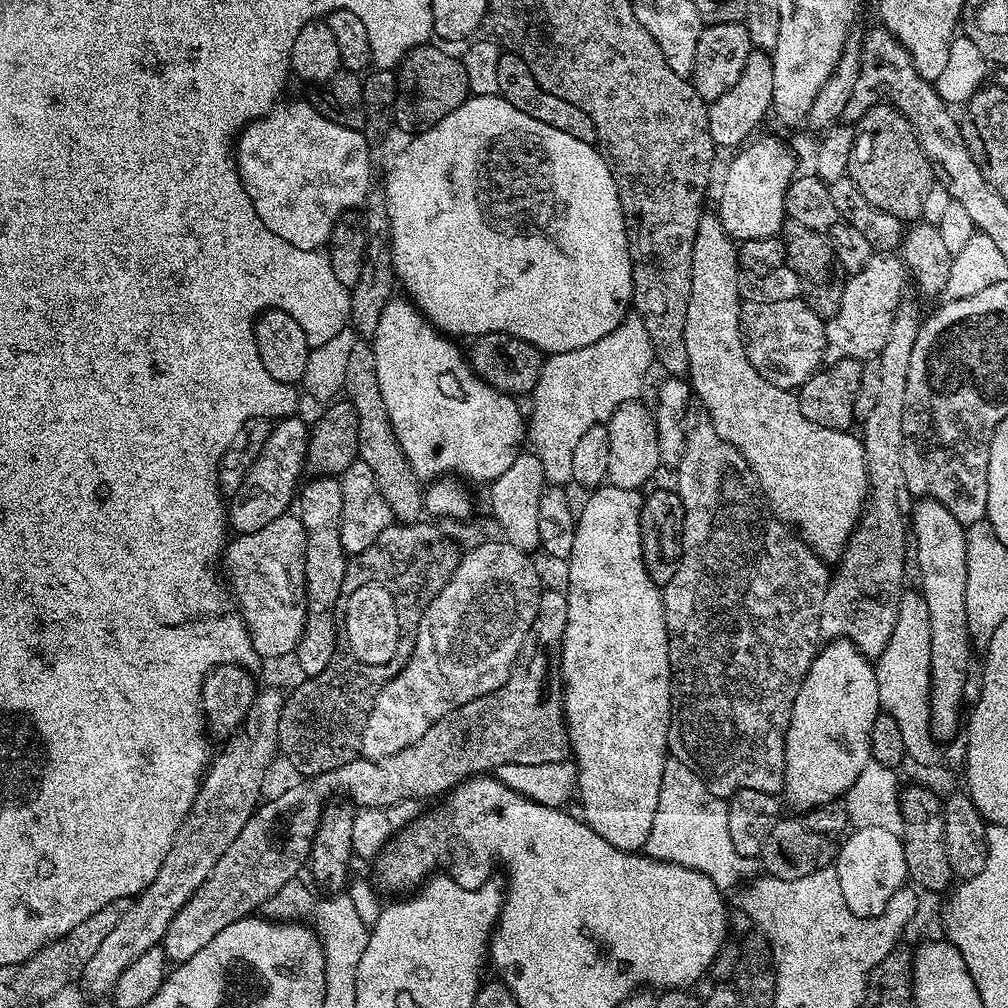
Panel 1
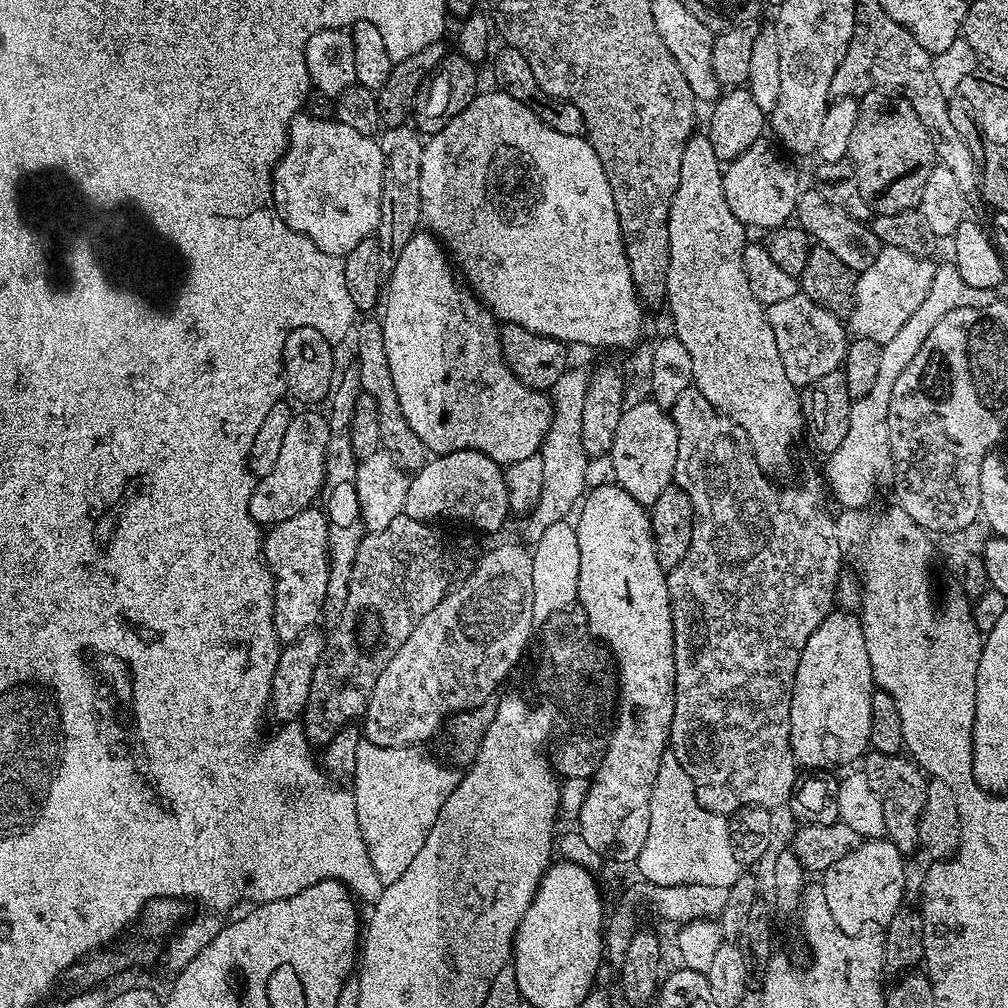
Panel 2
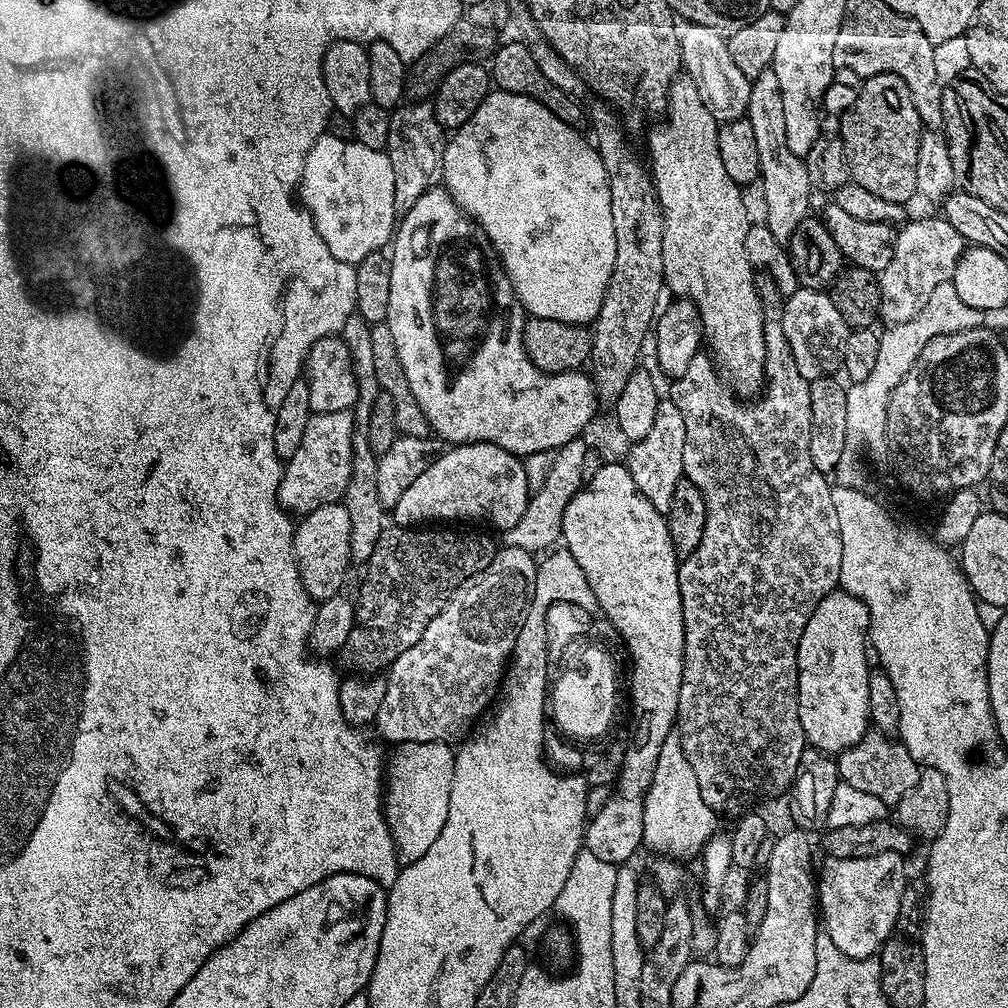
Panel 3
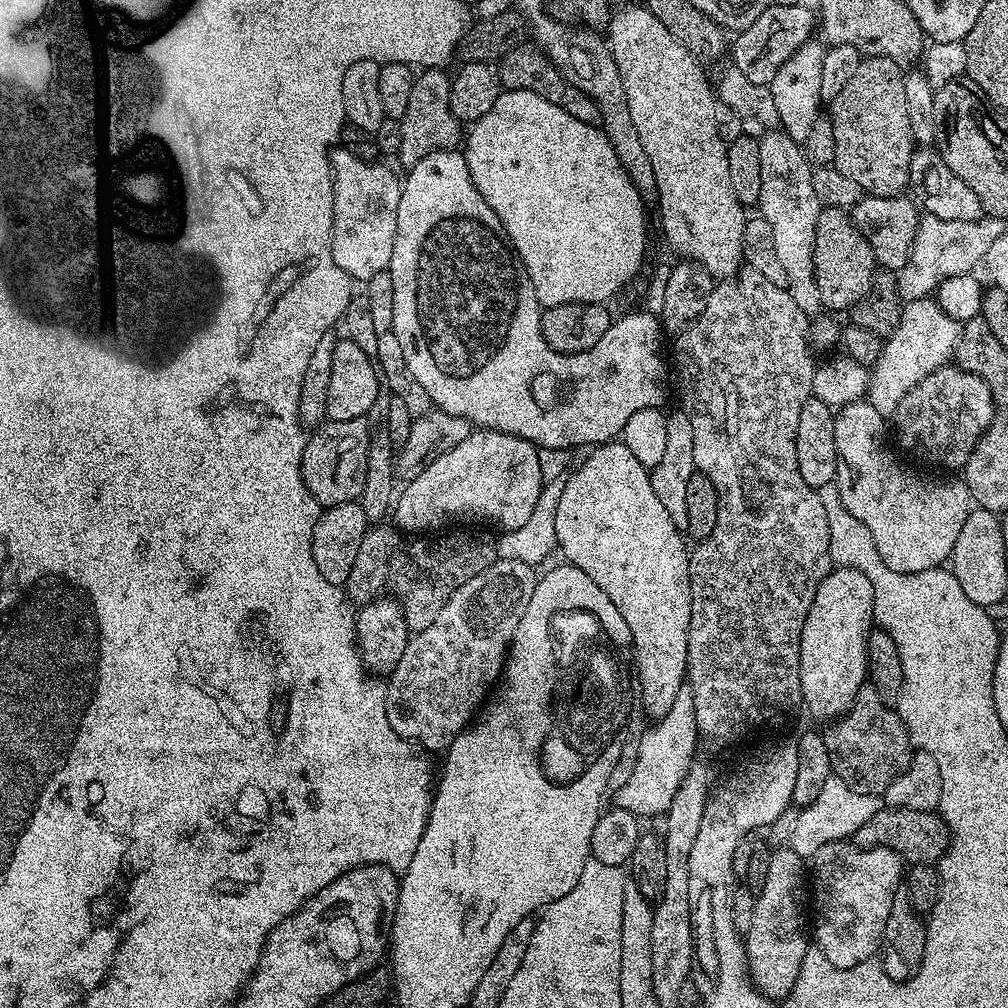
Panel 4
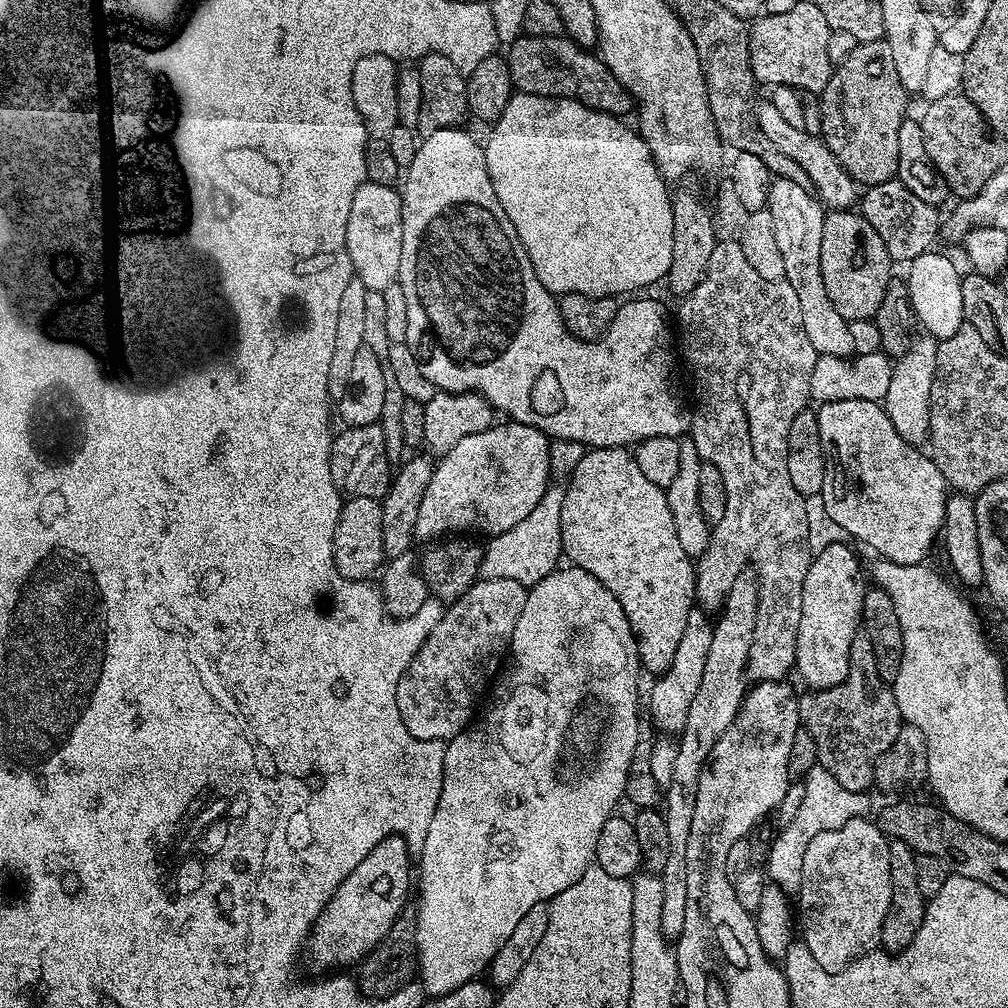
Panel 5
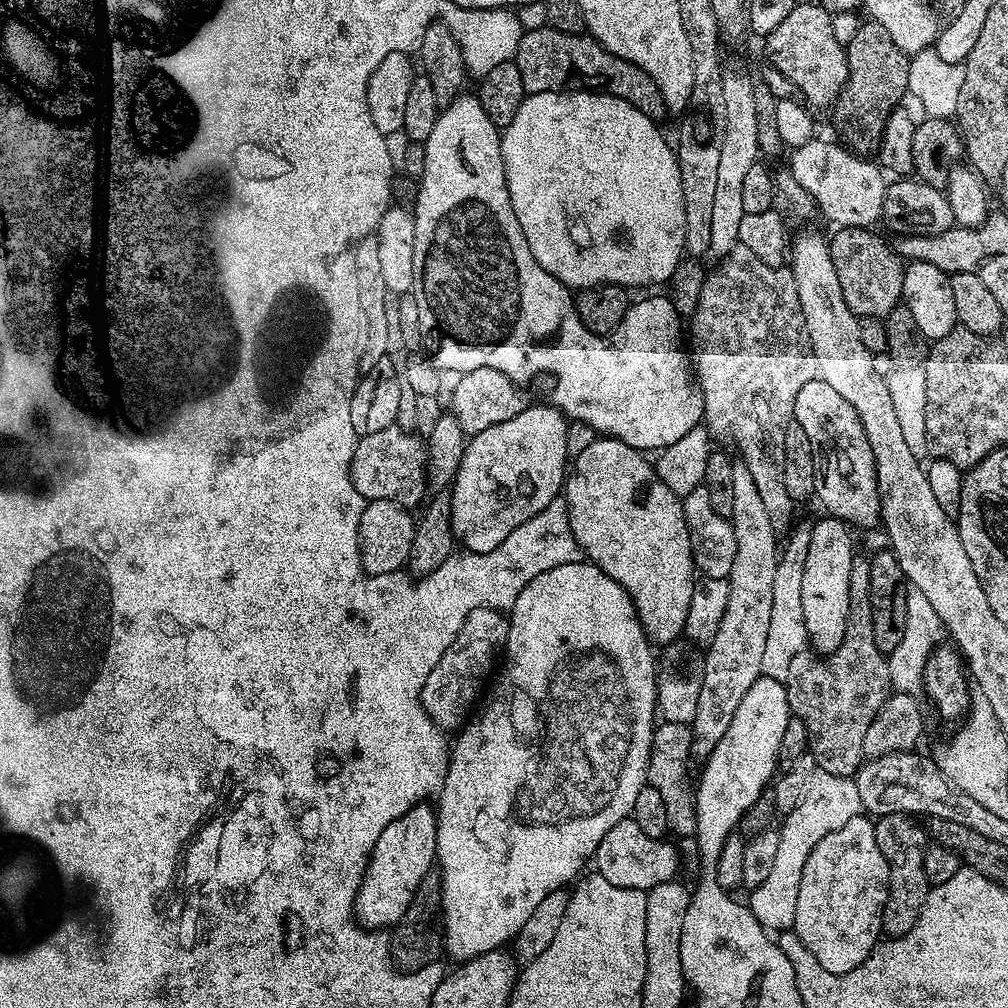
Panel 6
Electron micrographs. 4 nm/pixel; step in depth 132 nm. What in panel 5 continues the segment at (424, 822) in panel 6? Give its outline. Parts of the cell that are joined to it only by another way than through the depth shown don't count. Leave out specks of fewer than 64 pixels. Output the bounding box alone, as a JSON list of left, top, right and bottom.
[306,836,414,970]

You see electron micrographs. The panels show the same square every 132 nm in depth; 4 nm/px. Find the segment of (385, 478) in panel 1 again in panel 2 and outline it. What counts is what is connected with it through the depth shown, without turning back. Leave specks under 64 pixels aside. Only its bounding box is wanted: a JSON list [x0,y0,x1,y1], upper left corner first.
[354,318,429,474]

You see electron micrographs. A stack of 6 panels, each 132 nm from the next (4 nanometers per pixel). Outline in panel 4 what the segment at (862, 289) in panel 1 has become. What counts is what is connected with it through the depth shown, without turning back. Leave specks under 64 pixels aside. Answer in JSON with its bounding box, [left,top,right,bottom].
[896,215,1005,301]

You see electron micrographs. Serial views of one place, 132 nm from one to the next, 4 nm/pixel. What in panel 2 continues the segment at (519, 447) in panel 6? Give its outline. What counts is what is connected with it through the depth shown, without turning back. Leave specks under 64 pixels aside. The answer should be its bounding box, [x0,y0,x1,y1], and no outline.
[404,452,510,532]

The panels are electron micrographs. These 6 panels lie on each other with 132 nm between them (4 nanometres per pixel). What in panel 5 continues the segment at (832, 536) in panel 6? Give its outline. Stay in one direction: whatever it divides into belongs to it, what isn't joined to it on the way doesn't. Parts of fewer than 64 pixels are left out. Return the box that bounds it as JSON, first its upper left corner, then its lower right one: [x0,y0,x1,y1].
[795,543,866,690]

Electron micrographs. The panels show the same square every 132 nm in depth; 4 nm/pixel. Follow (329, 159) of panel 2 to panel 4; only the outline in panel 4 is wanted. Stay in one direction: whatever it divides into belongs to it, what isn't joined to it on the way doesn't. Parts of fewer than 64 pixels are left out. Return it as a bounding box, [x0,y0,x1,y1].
[330,146,401,282]

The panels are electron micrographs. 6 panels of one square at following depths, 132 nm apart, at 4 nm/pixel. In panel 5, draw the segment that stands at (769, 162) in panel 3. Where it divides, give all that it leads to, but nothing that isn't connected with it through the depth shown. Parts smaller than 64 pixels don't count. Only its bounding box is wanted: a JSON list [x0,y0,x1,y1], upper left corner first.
[767,177,854,357]

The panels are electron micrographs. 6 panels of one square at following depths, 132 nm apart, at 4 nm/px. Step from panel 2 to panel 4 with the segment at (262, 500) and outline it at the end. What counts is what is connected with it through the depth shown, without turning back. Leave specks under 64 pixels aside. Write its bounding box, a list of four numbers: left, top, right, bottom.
[302,418,370,508]

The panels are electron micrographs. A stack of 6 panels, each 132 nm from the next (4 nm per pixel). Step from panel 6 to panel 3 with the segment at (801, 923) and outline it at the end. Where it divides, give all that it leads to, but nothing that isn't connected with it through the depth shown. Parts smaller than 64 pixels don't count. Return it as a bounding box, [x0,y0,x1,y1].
[818,852,906,960]

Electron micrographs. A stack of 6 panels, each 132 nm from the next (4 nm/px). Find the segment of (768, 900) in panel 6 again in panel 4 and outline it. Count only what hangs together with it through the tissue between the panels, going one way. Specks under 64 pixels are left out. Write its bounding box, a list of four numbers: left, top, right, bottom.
[787,775,881,857]

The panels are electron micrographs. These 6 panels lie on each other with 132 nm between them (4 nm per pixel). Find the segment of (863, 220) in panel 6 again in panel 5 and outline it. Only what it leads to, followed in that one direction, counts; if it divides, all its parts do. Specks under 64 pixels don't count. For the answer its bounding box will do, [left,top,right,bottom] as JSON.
[755,102,858,210]

